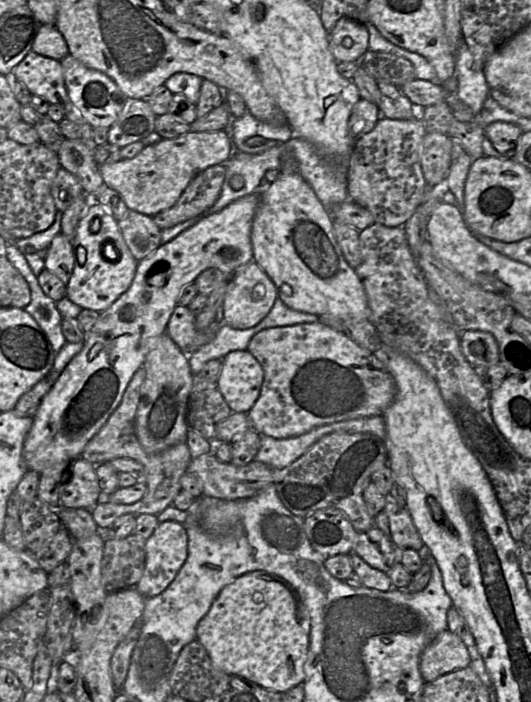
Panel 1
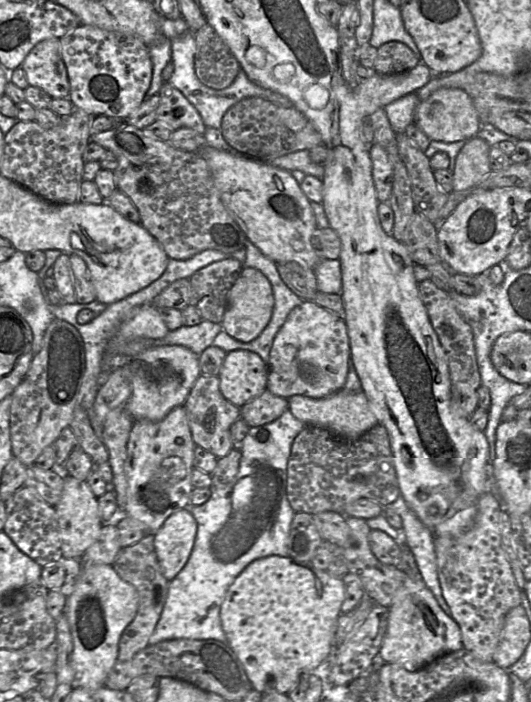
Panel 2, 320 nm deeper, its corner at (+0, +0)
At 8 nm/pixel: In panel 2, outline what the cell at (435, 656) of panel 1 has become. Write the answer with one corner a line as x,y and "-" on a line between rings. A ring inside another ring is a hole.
406,577
389,607
388,626
379,652
379,661
416,671
444,654
463,648
458,624
442,610
423,580
415,581

